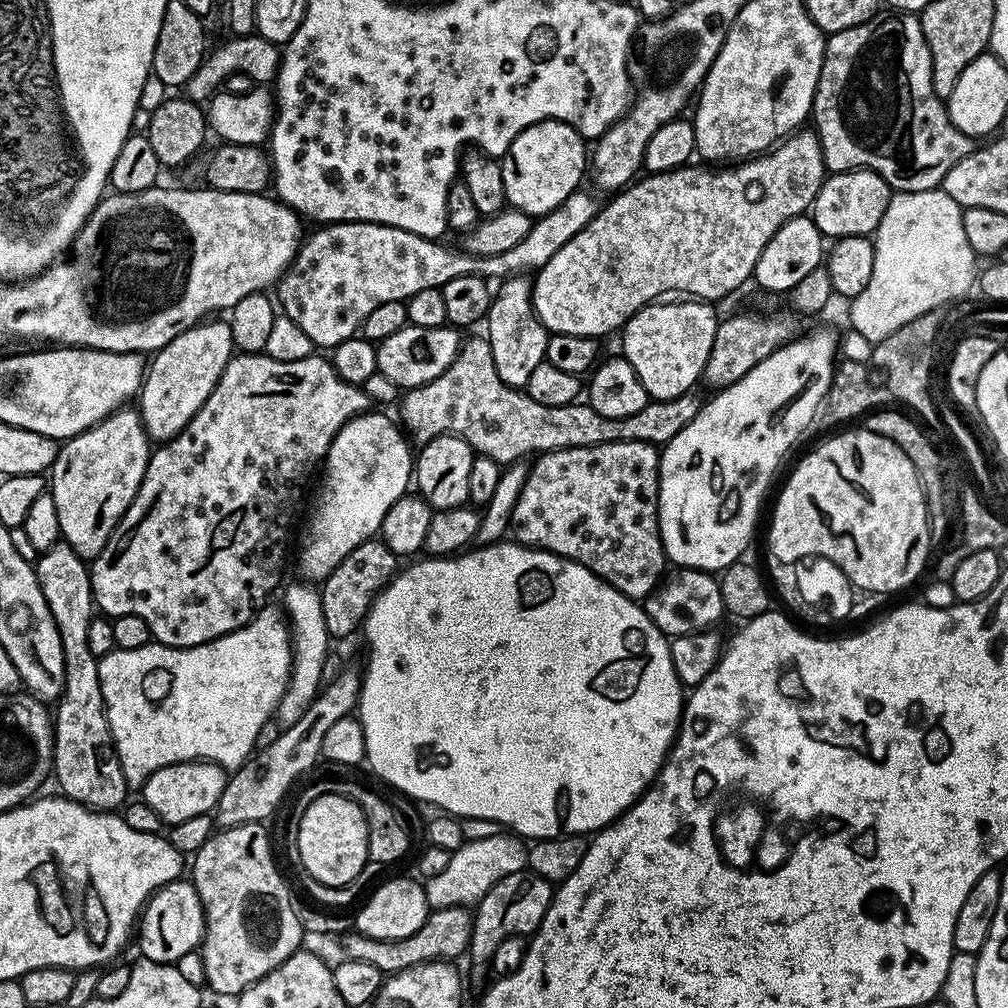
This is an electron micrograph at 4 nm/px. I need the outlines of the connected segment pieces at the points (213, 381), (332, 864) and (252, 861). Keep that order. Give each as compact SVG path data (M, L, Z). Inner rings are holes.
M212 318L186 329L151 357L138 393L138 411L140 421L153 441L167 442L175 438L190 418L198 414L214 386L218 386L222 370L226 370L234 355L231 323L220 319L224 318Z
M329 790L313 795L313 800L304 808L300 816L300 825L296 828L296 852L300 855L300 864L320 884L328 888L344 888L351 880L356 880L368 859L368 827L362 810L350 798L340 795L339 791Z
M263 823L258 824L239 824L233 828L213 831L212 837L198 849L190 860L190 872L192 868L192 876L190 875L190 883L198 890L200 901L204 907L204 942L200 945L198 951L205 964L205 978L207 987L212 987L220 996L229 996L235 998L244 992L254 982L258 982L266 974L270 974L270 970L274 970L282 962L286 962L286 958L298 951L301 947L300 939L306 936L305 930L298 922L298 914L294 914L294 906L292 901L294 893L288 889L286 881L280 877L280 872L276 869L276 864L272 861L272 844L268 841L268 832Z

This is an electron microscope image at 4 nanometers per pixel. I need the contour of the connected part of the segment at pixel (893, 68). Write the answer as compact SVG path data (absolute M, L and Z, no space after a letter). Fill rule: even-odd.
M896 12L895 14L888 15L892 16L877 14L871 20L862 22L850 30L834 32L827 37L824 45L822 74L818 78L810 120L811 123L816 123L814 131L822 146L824 167L829 173L835 174L837 172L850 172L857 168L867 168L869 172L877 172L885 180L889 188L897 192L930 191L931 188L939 189L943 185L946 174L950 174L950 170L954 166L958 166L958 162L962 162L962 158L966 158L973 152L974 140L973 137L962 134L962 130L958 130L952 125L948 117L945 101L934 94L932 59L930 58L930 50L926 46L926 38L922 34L919 15L911 12Z

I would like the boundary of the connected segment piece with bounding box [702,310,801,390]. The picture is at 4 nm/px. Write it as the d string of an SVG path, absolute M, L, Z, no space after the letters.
M792 310L788 312L776 312L773 316L751 316L744 312L741 316L728 316L719 321L714 334L714 346L710 346L710 358L706 358L706 366L702 377L703 383L713 384L713 389L729 388L738 378L742 378L762 358L770 358L774 350L782 345L797 339L801 331L797 313Z

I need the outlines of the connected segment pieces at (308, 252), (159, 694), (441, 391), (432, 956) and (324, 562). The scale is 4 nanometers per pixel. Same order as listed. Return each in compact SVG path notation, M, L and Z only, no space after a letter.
M584 191L571 192L566 202L554 206L554 210L539 217L533 223L530 234L526 234L526 238L522 238L522 242L518 242L514 250L506 250L506 254L493 256L472 256L458 248L447 248L440 240L427 240L418 234L410 234L406 230L398 230L385 224L354 222L323 225L315 229L314 234L303 239L291 266L277 283L279 305L281 302L284 306L283 313L301 326L315 347L324 346L326 350L331 350L342 341L355 337L361 331L366 314L370 314L377 306L382 306L382 302L406 302L411 296L418 294L418 290L444 288L450 278L483 276L489 282L503 282L509 276L532 274L544 268L546 262L550 262L550 258L554 258L554 254L558 254L558 250L562 250L562 246L566 246L566 242L570 242L570 238L574 238L574 234L581 232L596 216L598 203L596 204L590 193Z
M272 607L261 608L256 617L246 626L193 648L171 648L165 644L149 642L146 646L138 646L138 650L116 648L99 657L98 678L102 682L102 698L110 722L112 741L116 744L116 753L120 759L122 774L126 778L129 789L143 789L145 782L150 778L150 774L154 774L171 764L181 764L187 760L208 760L211 764L219 764L225 770L235 770L241 768L250 759L260 740L260 731L264 729L265 724L273 719L278 702L287 693L288 679L292 673L292 629L288 626L285 613L279 607L276 607L277 609Z
M480 335L461 343L460 353L448 369L438 374L438 378L403 393L398 404L398 420L403 431L413 441L417 440L417 445L423 446L439 436L460 436L472 447L473 453L507 466L533 454L553 452L559 448L589 448L631 440L663 446L674 438L674 434L694 422L700 413L701 403L701 397L696 397L696 394L685 394L673 400L649 399L638 414L630 414L626 418L606 418L587 402L542 406L542 402L534 402L527 391L512 388L498 378L490 342Z
M467 907L433 908L424 925L414 930L414 934L393 940L370 938L352 930L343 937L343 955L349 960L361 960L369 966L378 966L378 970L385 974L401 972L410 966L429 964L435 960L452 962L457 959L455 956L463 957L468 951L468 943L472 937L472 918L473 913Z
M369 410L346 421L342 430L338 430L322 465L324 485L316 496L316 505L313 506L312 517L308 520L308 533L305 534L304 545L300 548L300 572L304 575L301 577L309 581L323 582L334 570L334 566L338 566L338 562L342 562L342 558L346 558L346 554L354 550L354 546L362 546L362 542L373 539L380 531L382 518L386 518L386 510L390 510L394 502L401 500L413 483L413 449L408 449L409 441L398 427L397 421L393 417L392 421L380 412L383 411Z

